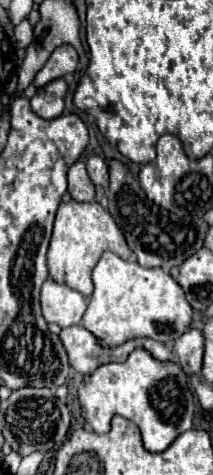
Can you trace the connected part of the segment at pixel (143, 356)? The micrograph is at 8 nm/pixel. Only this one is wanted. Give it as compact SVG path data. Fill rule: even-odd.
M136 348L122 364L104 364L78 386L82 418L98 434L110 432L110 420L118 414L132 420L142 434L148 452L164 452L182 432L192 430L194 394L178 364L160 362L144 348Z

